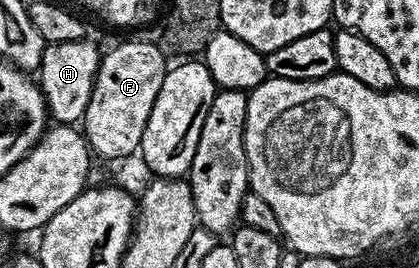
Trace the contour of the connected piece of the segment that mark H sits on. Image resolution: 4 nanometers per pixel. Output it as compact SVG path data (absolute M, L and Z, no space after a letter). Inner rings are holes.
M87 39L48 43L44 46L37 82L39 90L43 93L43 101L47 105L48 116L56 124L75 125L82 120L89 105L89 97L93 93L100 58L101 51Z

